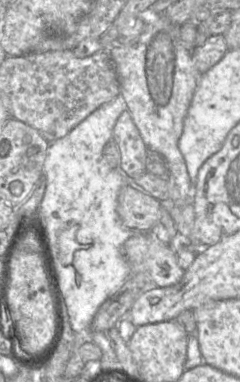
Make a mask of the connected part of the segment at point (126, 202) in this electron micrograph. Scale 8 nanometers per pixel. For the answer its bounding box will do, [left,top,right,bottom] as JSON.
[117,185,163,232]

